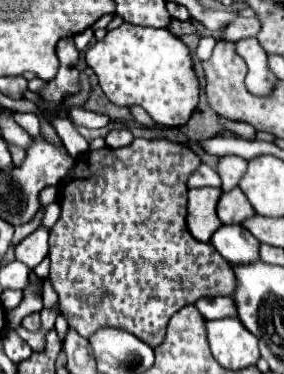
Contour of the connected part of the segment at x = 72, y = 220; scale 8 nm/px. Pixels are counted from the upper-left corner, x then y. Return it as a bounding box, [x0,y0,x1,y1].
[49,140,235,348]

